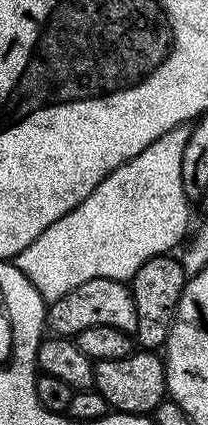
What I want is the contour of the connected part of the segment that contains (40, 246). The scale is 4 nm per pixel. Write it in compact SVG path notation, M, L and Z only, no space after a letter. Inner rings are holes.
M186 124L163 132L139 156L119 164L87 200L17 254L19 272L35 284L46 303L59 300L87 280L106 278L128 283L147 260L176 251L186 241L191 202L183 192L183 148L187 148L192 131L192 125Z

